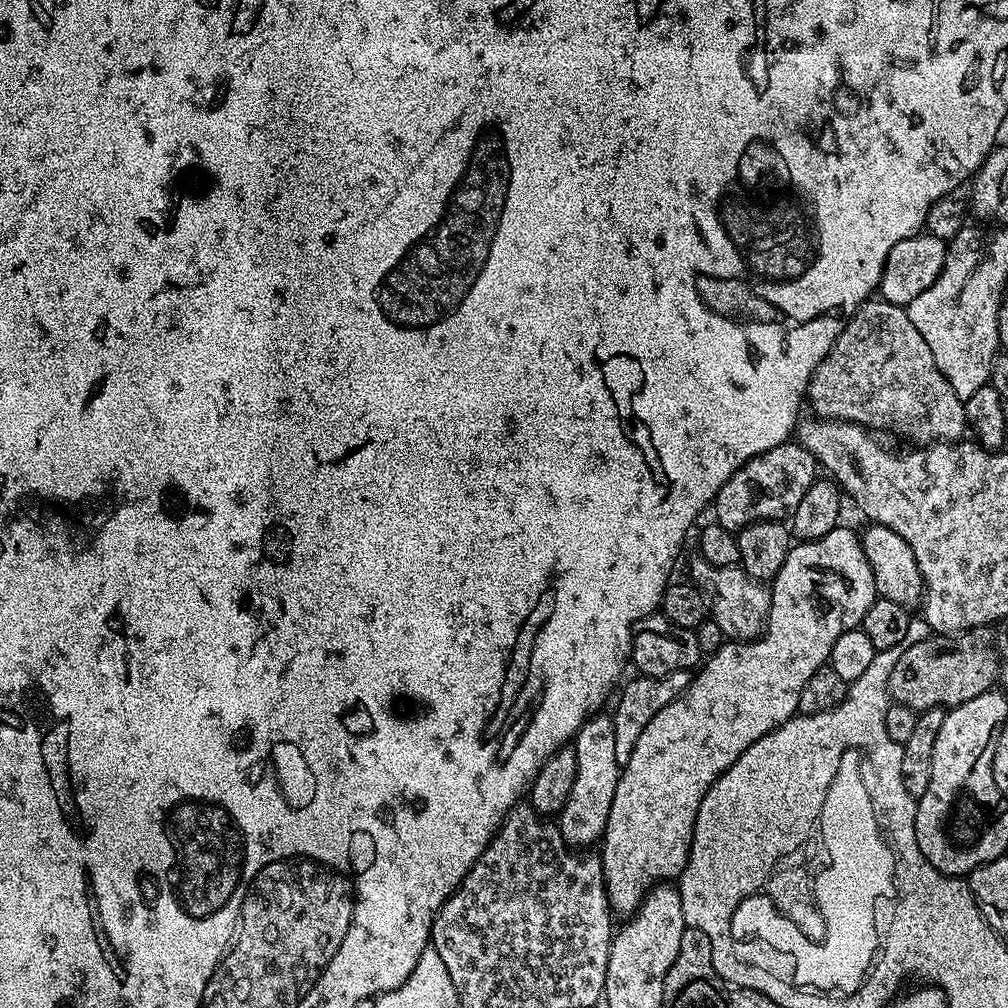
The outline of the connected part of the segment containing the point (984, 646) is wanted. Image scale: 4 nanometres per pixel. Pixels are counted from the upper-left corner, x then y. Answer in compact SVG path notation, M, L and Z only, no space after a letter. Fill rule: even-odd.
M987 627L973 628L956 635L932 634L929 637L929 640L920 640L917 644L909 643L896 656L888 683L888 695L895 703L910 706L917 713L928 708L951 710L962 702L970 702L970 698L978 698L978 694L993 691L1000 674L1000 658L996 655L993 633Z

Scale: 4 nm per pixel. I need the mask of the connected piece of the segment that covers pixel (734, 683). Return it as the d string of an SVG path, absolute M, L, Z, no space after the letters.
M838 526L834 530L830 530L830 534L826 534L817 540L793 543L792 549L786 554L786 562L782 562L782 570L778 570L778 574L771 581L772 605L768 611L768 619L762 635L755 640L723 643L720 649L709 655L699 665L698 671L693 675L692 683L689 684L687 690L674 702L662 706L662 710L658 710L658 714L654 714L654 718L650 718L650 722L646 722L646 730L642 730L634 748L634 754L630 754L628 763L623 765L618 778L618 786L614 790L614 803L610 806L610 818L606 822L606 830L602 841L602 849L604 848L604 852L602 851L604 881L608 891L608 905L612 907L613 913L631 914L635 912L636 907L644 901L644 895L650 889L661 882L672 882L679 877L680 871L684 869L688 861L688 851L692 845L692 831L698 814L698 806L702 806L702 798L706 798L706 790L710 790L713 782L727 768L734 766L734 762L738 762L740 755L751 744L758 742L758 738L770 734L770 730L782 726L791 716L797 715L803 686L819 667L827 665L830 650L834 650L834 642L838 642L838 634L842 634L846 628L859 628L863 625L866 610L870 610L870 606L878 598L874 586L874 576L870 570L870 564L866 562L864 547L860 545L860 536L844 527Z

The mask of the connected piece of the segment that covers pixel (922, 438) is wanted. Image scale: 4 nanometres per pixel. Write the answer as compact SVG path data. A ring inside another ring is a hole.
M869 298L861 304L860 308L850 317L841 327L838 338L834 342L834 346L826 354L826 358L822 358L822 362L814 370L814 374L808 383L808 391L806 393L807 403L812 403L812 408L817 417L825 420L845 420L851 424L861 424L863 428L869 430L877 430L876 428L885 428L888 432L893 432L896 436L905 436L906 439L912 440L913 445L927 446L937 442L956 442L961 439L960 436L966 432L968 428L967 416L964 413L964 403L958 398L958 394L954 394L954 390L950 386L950 382L946 382L946 378L942 374L942 370L938 370L938 366L934 362L934 354L930 354L930 346L926 346L926 342L922 339L922 334L918 334L914 322L910 322L907 307L899 304L891 304L879 298Z

